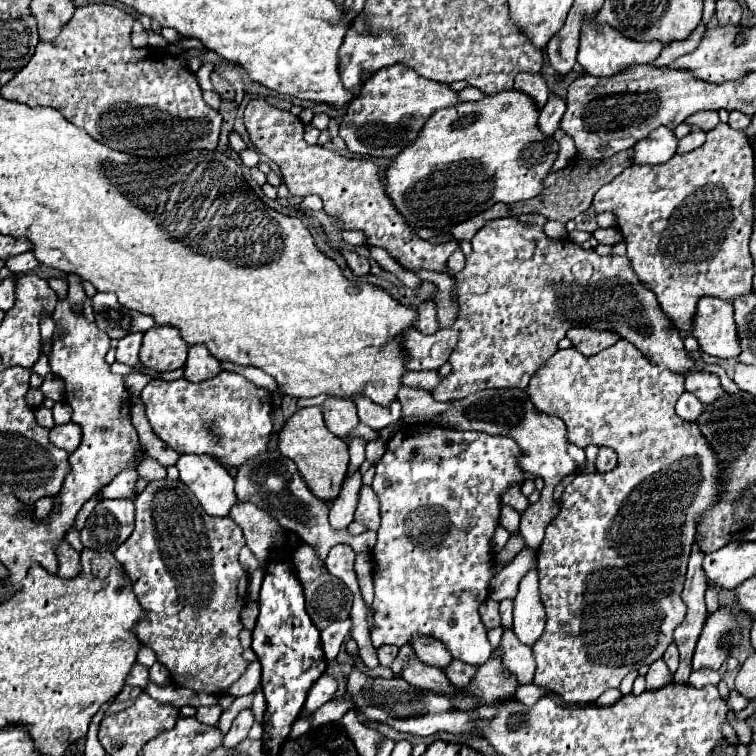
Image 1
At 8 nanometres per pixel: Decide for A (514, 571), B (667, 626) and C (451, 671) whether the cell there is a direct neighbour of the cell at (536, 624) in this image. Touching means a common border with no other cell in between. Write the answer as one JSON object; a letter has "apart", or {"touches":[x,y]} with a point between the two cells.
{"A":{"touches":[520,580]},"B":{"touches":[540,602]},"C":"apart"}

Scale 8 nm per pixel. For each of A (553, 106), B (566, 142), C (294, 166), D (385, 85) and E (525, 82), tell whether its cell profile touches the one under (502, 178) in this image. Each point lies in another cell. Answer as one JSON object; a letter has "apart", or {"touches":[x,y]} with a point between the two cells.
{"A":{"touches":[539,128]},"B":{"touches":[557,152]},"C":{"touches":[395,208]},"D":{"touches":[423,126]},"E":{"touches":[528,96]}}

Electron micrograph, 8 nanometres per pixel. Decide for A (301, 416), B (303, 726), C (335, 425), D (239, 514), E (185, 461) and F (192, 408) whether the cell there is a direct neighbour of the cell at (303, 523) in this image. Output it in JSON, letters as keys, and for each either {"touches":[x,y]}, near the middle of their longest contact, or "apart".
{"A":{"touches":[302,478]},"B":"apart","C":"apart","D":{"touches":[265,513]},"E":{"touches":[234,490]},"F":{"touches":[251,456]}}

